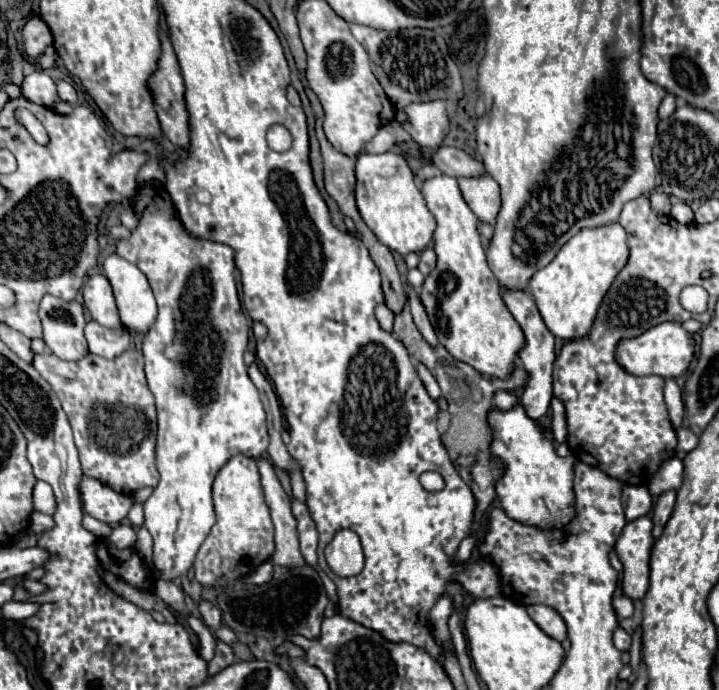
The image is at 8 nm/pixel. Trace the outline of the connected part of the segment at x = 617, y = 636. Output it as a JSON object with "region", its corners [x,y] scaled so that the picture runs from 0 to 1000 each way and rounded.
{"region":[[[857,910],[854,913],[854,936],[860,939],[860,942],[873,942],[876,939],[876,930],[879,930],[879,925],[876,925],[876,919],[868,913],[868,910]]]}

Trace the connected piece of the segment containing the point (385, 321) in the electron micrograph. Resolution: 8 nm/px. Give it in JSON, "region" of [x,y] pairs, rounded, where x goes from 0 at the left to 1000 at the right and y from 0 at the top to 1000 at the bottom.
{"region":[[[534,439],[523,443],[522,458],[526,470],[529,470],[534,478],[540,478],[540,481],[545,480],[549,455],[544,449],[540,449],[540,445]]]}

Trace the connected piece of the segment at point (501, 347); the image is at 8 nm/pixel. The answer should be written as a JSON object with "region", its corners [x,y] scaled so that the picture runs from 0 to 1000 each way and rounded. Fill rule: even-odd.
{"region":[[[604,255],[604,258],[598,258],[598,261],[592,261],[587,267],[587,281],[590,281],[590,290],[595,296],[595,304],[604,310],[606,325],[609,325],[606,333],[604,333],[604,362],[609,368],[609,383],[592,400],[592,409],[587,414],[584,432],[590,438],[590,446],[592,446],[595,458],[598,458],[598,467],[601,467],[601,475],[604,475],[606,487],[609,487],[609,496],[634,522],[654,528],[668,542],[682,545],[682,548],[704,551],[715,539],[720,510],[723,510],[723,504],[729,504],[732,493],[729,493],[729,481],[726,481],[723,470],[707,452],[707,446],[704,446],[704,441],[701,441],[701,435],[695,429],[695,412],[693,412],[690,400],[679,388],[676,365],[670,359],[668,339],[662,336],[665,316],[659,313],[659,307],[645,293],[634,258]]]}

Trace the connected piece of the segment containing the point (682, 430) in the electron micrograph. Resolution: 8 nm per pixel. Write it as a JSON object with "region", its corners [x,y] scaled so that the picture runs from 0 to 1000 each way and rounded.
{"region":[[[946,617],[946,620],[940,620],[940,629],[943,629],[940,661],[943,661],[943,664],[951,664],[960,652],[968,649],[968,643],[971,643],[971,632],[968,632],[957,617]]]}

